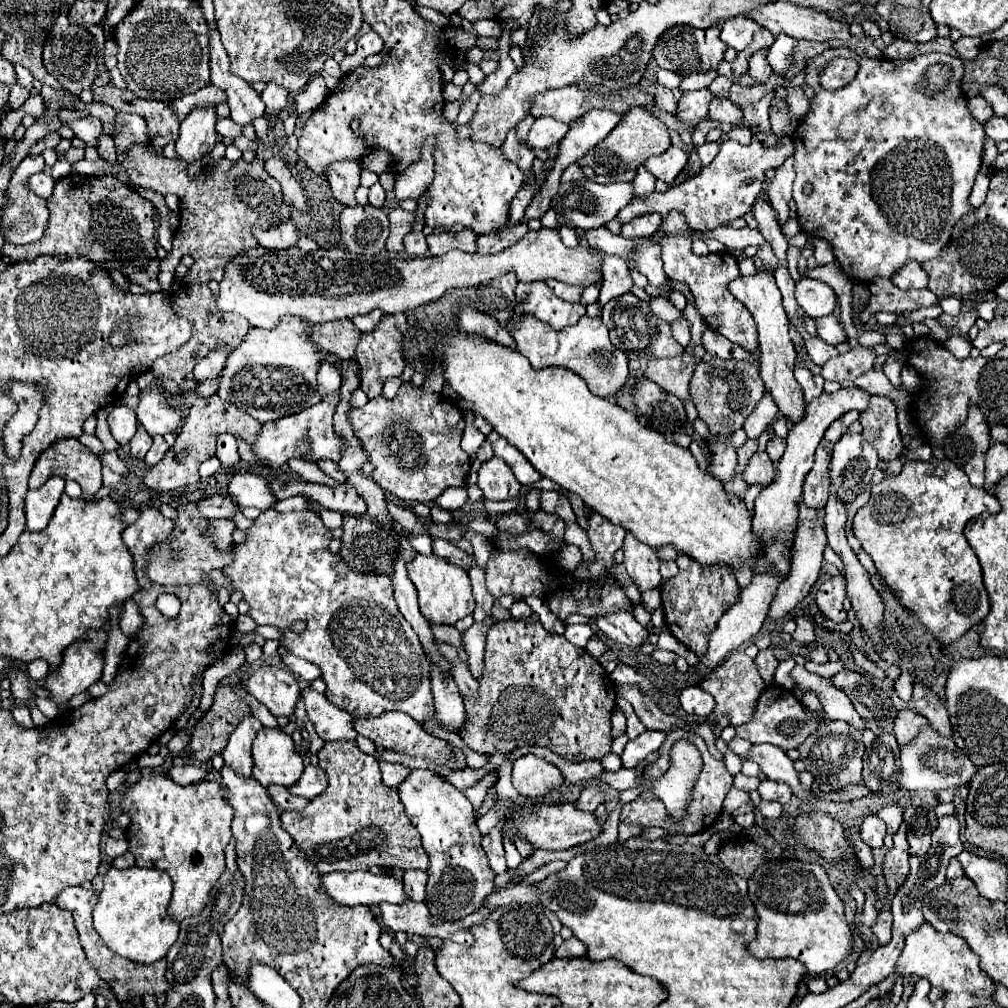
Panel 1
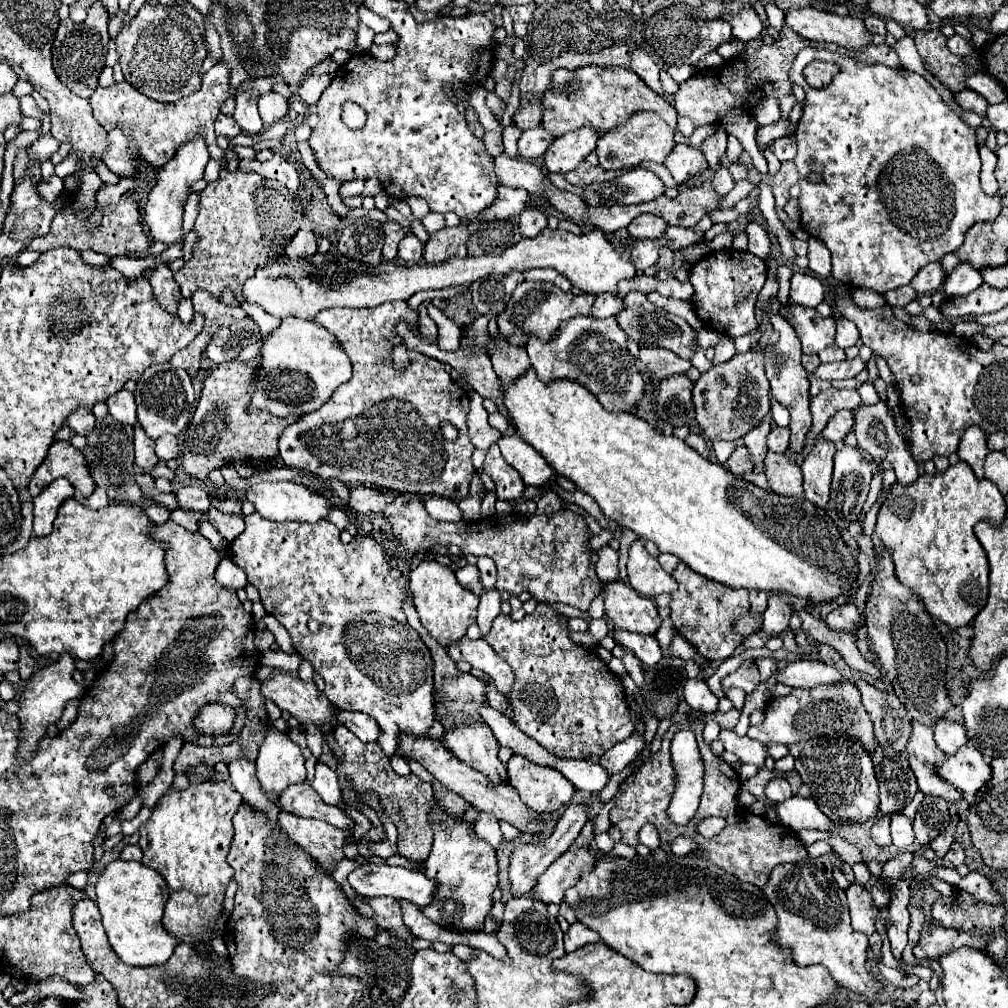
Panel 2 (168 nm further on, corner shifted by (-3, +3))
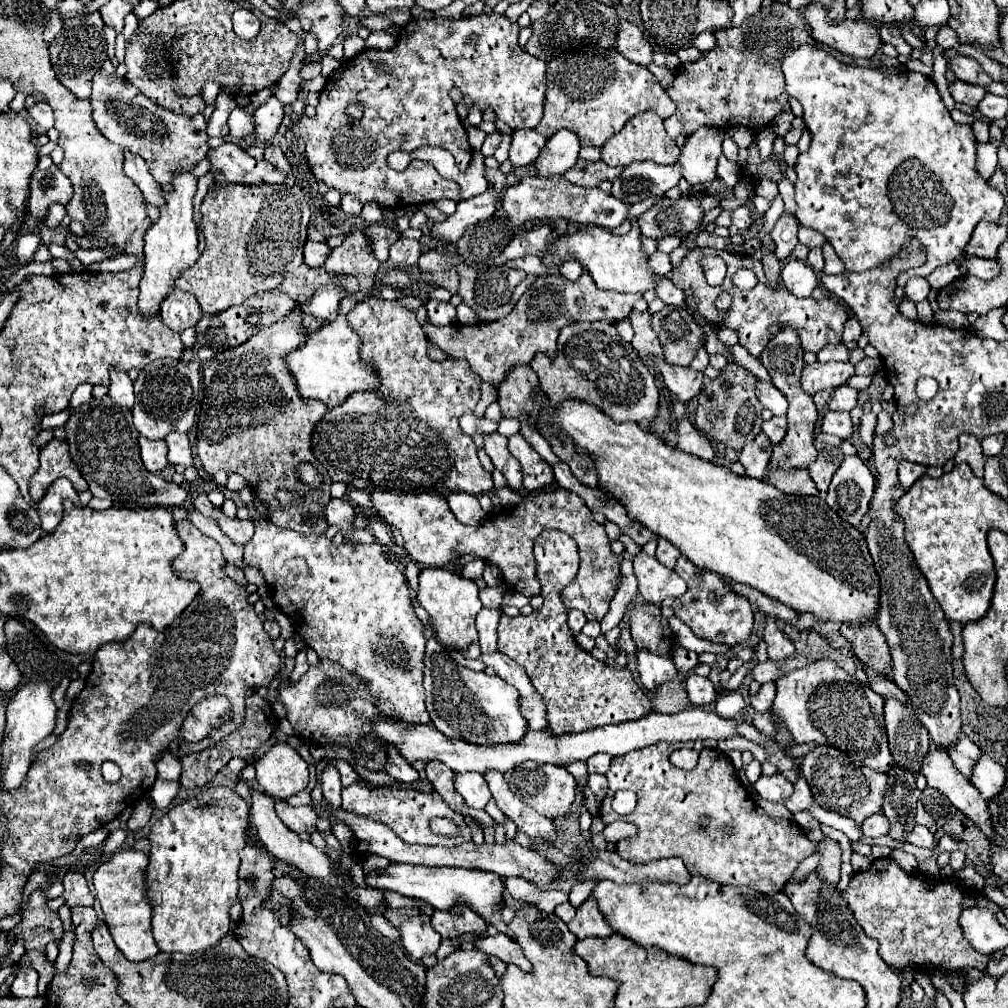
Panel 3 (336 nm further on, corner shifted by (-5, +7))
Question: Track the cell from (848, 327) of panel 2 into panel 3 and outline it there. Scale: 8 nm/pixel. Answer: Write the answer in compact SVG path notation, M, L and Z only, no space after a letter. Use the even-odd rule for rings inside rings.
M849 316L849 320L845 322L845 330L843 330L843 342L845 344L853 342L853 340L857 342L859 336L861 336L861 326L859 326L859 322L857 322L855 316Z

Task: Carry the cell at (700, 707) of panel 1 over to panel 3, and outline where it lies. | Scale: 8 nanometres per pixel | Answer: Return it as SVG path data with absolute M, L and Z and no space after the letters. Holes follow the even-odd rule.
M691 674L685 680L685 688L687 688L689 700L697 706L705 706L705 704L711 704L717 700L717 692L715 692L713 684L709 682L709 678L701 678L697 674Z

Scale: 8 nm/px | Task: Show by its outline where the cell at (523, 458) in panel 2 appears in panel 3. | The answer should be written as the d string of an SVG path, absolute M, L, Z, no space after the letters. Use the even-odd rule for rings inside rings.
M513 434L509 438L509 452L521 462L523 468L523 486L525 490L537 490L555 482L551 466L525 442L521 434Z

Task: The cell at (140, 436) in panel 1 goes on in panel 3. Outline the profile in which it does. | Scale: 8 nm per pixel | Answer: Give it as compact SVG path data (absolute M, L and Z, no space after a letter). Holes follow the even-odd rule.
M139 436L139 448L141 460L149 472L161 472L167 468L167 446L163 440L149 440L145 436Z

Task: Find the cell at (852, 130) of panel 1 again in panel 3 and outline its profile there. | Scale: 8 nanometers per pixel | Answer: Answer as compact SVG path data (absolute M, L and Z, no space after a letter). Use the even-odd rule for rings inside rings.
M801 44L797 50L793 50L791 54L785 56L783 74L785 74L785 88L787 88L789 96L793 96L801 102L803 120L805 120L807 130L811 132L811 146L805 154L799 154L799 160L795 166L795 172L797 172L797 182L795 182L797 212L795 212L795 216L797 216L799 224L813 228L827 238L827 242L835 248L837 256L843 260L847 272L869 272L873 268L879 268L879 266L887 264L891 258L895 258L903 250L903 246L915 238L921 244L921 248L925 250L925 264L919 268L909 268L897 276L897 286L905 286L907 280L913 276L927 276L935 268L959 260L965 244L971 238L973 228L977 226L977 222L999 218L999 214L1005 206L1005 198L997 188L989 186L975 168L975 164L977 164L977 140L973 136L973 128L969 124L957 124L951 120L949 110L945 108L945 104L939 96L939 90L935 88L931 78L917 74L917 72L909 72L909 70L903 70L897 74L885 74L877 68L845 66L833 54L829 54L817 46L811 46L811 44Z

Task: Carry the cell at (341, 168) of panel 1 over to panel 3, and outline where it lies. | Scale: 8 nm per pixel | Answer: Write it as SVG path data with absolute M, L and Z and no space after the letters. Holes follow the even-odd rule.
M343 194L343 200L341 200L341 208L347 212L347 214L361 214L361 200L353 194Z

